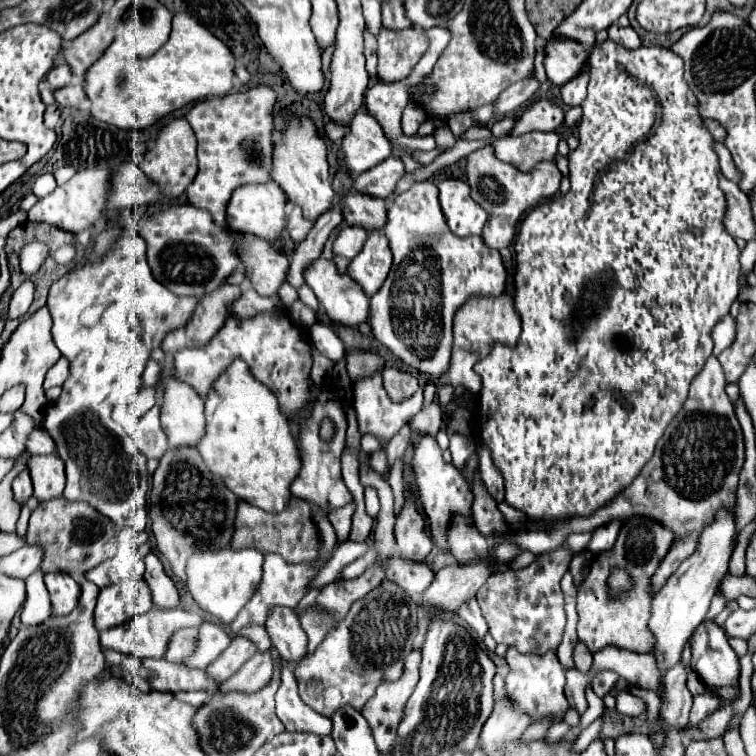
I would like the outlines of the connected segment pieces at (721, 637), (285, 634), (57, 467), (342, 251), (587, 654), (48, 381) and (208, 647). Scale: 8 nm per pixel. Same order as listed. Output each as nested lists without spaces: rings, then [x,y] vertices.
[[[714,621],[702,623],[694,635],[692,635],[692,669],[702,677],[706,687],[716,687],[712,693],[716,693],[722,701],[734,701],[740,693],[738,677],[740,677],[740,663],[734,653],[734,649],[728,643],[726,633],[722,633],[722,627],[718,627]]]
[[[274,607],[274,611],[270,611],[270,619],[266,621],[266,631],[284,661],[300,663],[306,657],[308,637],[292,609]]]
[[[34,455],[28,461],[28,469],[34,481],[34,495],[40,501],[60,497],[66,485],[64,461],[58,455]]]
[[[344,225],[334,241],[334,263],[338,267],[338,271],[346,271],[350,259],[354,259],[354,255],[358,255],[358,251],[362,249],[362,243],[366,241],[368,231],[364,227],[350,227]]]
[[[578,641],[576,647],[574,647],[574,653],[572,653],[572,659],[574,659],[576,669],[582,671],[582,673],[586,673],[590,669],[590,665],[592,665],[592,651]]]
[[[58,359],[58,363],[46,373],[46,379],[44,379],[44,389],[50,389],[50,387],[54,387],[54,385],[62,385],[64,381],[66,381],[66,371],[68,371],[68,367],[66,367],[66,359]]]
[[[202,623],[198,643],[192,655],[182,661],[182,665],[188,669],[206,669],[230,645],[230,641],[232,637],[226,627],[218,623]]]

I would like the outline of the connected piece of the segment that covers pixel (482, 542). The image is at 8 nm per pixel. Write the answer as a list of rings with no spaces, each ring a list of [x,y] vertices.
[[[454,515],[450,527],[446,529],[446,535],[448,535],[448,545],[452,555],[462,565],[486,557],[488,549],[492,547],[492,543],[478,531],[472,517]]]

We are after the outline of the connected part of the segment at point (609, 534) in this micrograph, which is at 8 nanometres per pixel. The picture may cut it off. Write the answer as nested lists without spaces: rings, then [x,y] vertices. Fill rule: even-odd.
[[[610,521],[610,523],[594,529],[592,539],[590,539],[590,543],[588,543],[586,549],[590,549],[592,553],[608,551],[614,545],[614,541],[616,541],[618,531],[620,531],[620,521]]]

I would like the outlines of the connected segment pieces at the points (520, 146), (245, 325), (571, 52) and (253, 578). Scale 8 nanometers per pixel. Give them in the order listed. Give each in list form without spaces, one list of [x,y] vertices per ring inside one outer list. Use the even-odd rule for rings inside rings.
[[[474,127],[468,129],[460,139],[464,141],[478,141],[478,139],[488,139],[492,143],[494,155],[504,161],[514,165],[520,171],[532,171],[540,161],[552,161],[556,157],[556,147],[558,147],[558,135],[556,133],[540,133],[540,131],[530,131],[518,137],[504,137],[496,139],[488,127]]]
[[[288,309],[272,313],[266,311],[266,315],[258,315],[254,319],[229,317],[208,345],[204,345],[202,349],[182,349],[174,355],[176,375],[180,381],[188,383],[200,397],[206,397],[212,389],[212,383],[234,359],[242,359],[250,367],[254,379],[276,393],[280,409],[286,415],[296,417],[306,409],[312,387],[312,345],[308,337],[304,337],[304,329],[290,319]]]
[[[550,37],[544,49],[546,49],[546,57],[544,57],[546,75],[558,87],[566,85],[570,79],[580,75],[586,67],[588,51],[580,43],[574,43],[574,41],[562,43],[562,39],[554,43],[554,37]]]
[[[222,549],[222,551],[198,551],[188,561],[188,591],[192,593],[196,605],[216,617],[222,625],[230,625],[240,609],[252,599],[254,591],[262,579],[264,555],[256,549]]]

